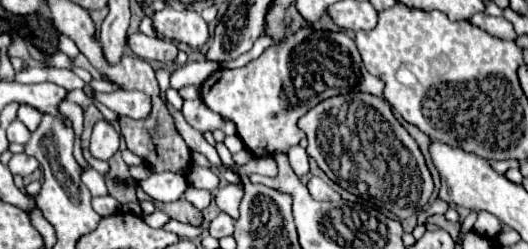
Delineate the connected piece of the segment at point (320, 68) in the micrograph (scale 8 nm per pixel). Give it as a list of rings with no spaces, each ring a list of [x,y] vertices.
[[[301,27],[295,33],[289,33],[283,41],[267,47],[263,55],[245,67],[239,69],[217,69],[203,85],[201,85],[201,99],[203,103],[219,113],[221,117],[229,119],[235,123],[241,141],[245,147],[257,155],[257,157],[267,157],[277,151],[289,151],[293,145],[297,145],[305,133],[297,127],[297,119],[305,115],[311,107],[317,103],[325,101],[331,95],[345,95],[351,91],[365,91],[371,95],[383,95],[383,81],[373,77],[361,61],[361,55],[355,47],[355,41],[339,31],[317,31],[313,27]]]

